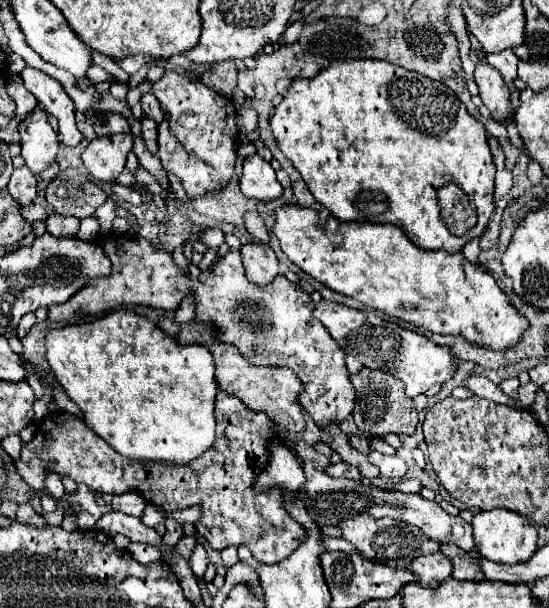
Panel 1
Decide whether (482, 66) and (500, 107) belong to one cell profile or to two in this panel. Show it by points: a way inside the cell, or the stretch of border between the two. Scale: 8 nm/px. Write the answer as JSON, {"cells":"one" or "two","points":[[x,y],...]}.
{"cells":"one","points":[[495,86]]}

